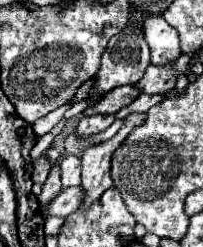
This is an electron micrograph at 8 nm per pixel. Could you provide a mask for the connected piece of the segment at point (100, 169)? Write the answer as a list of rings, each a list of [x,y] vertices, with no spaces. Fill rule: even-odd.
[[[130,113],[128,117],[124,117],[122,129],[110,141],[86,149],[86,153],[82,155],[82,187],[86,191],[86,203],[82,203],[82,209],[88,209],[92,201],[98,201],[98,197],[112,187],[112,177],[110,177],[112,153],[144,121],[146,113]]]

